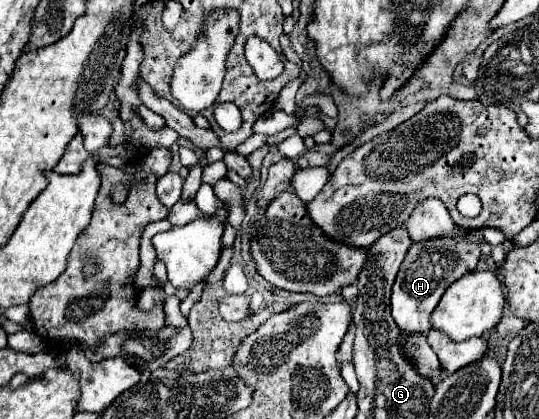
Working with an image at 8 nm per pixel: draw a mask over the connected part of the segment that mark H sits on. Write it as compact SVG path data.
M441 238L441 240L427 240L427 242L413 244L401 264L391 294L391 314L399 330L403 334L429 332L431 330L429 316L435 310L439 298L455 280L459 280L463 274L467 274L471 268L477 266L479 256L481 256L479 246L467 244L465 238L461 240Z

